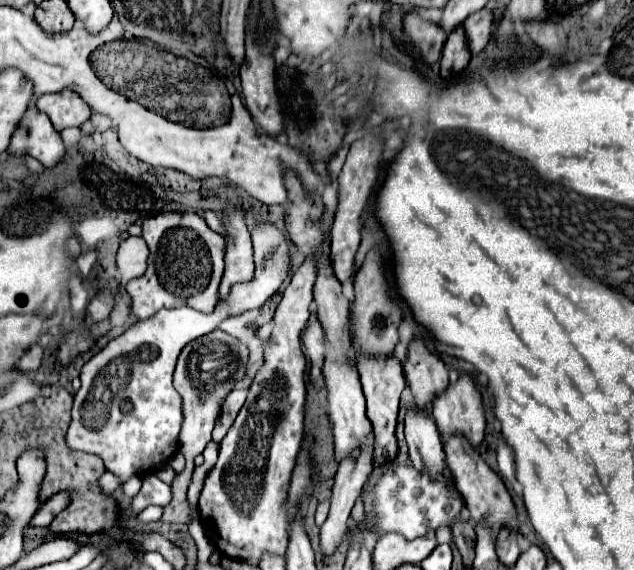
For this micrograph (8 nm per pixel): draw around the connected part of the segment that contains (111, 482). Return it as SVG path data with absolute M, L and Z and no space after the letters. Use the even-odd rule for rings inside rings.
M106 471L106 473L100 477L100 485L102 485L102 489L104 489L106 493L114 493L122 483L120 483L120 479L118 479L114 473Z

